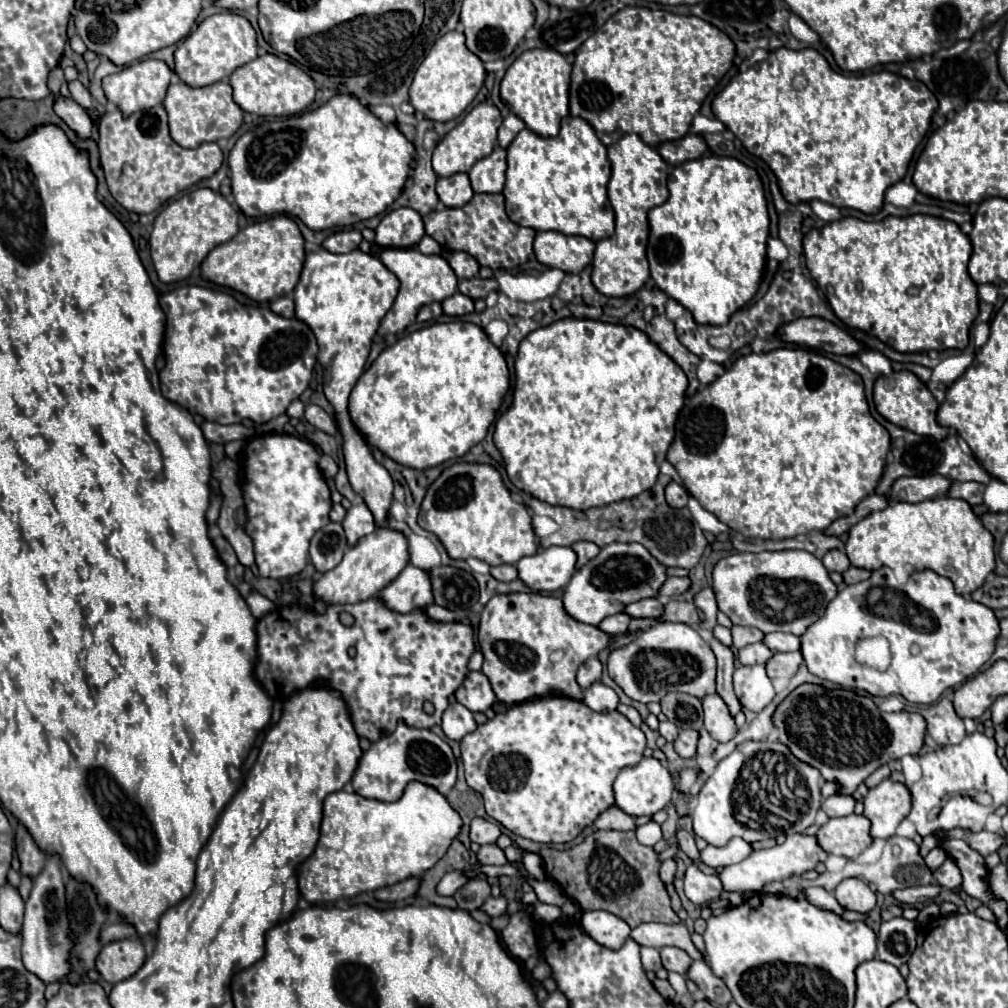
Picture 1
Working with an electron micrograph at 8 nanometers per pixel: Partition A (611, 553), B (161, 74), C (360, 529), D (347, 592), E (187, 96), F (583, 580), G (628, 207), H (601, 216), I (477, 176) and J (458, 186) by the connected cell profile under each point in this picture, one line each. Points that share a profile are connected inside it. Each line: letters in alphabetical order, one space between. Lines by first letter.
A F
B
C
D
E
G
H
I
J

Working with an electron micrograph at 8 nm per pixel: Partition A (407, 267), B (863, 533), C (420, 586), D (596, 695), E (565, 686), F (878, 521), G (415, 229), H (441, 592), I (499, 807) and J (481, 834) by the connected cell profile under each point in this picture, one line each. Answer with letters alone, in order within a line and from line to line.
A
B F
C
D
E
G
H
I
J

